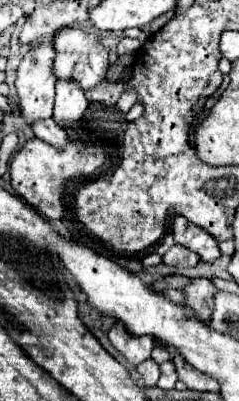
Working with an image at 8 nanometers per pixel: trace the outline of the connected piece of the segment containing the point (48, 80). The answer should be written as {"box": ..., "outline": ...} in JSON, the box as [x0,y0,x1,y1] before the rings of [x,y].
{"box":[17,45,55,125],"outline":[[[35,45],[19,65],[17,71],[17,97],[21,105],[21,117],[33,125],[51,117],[55,97],[55,77],[51,73],[51,61],[55,57],[53,45]]]}

